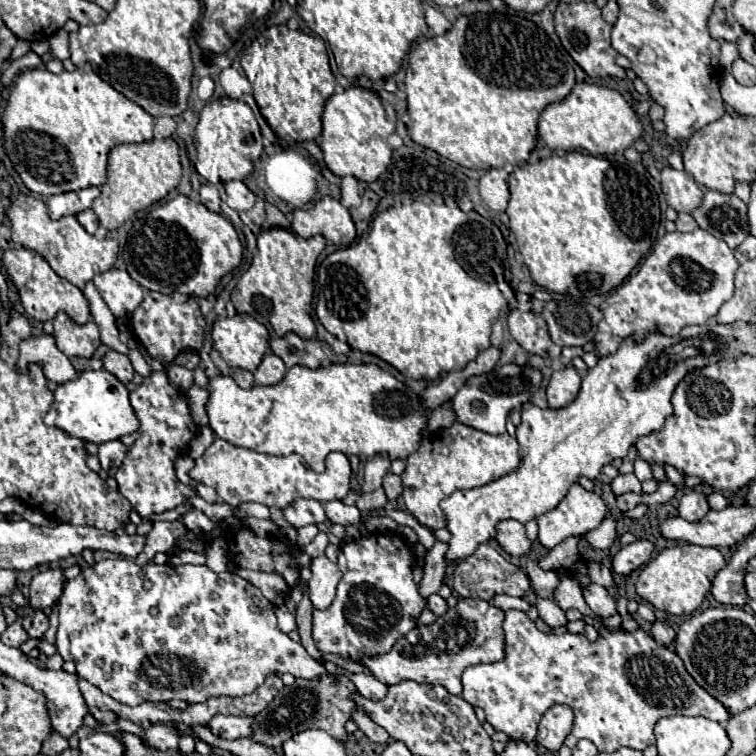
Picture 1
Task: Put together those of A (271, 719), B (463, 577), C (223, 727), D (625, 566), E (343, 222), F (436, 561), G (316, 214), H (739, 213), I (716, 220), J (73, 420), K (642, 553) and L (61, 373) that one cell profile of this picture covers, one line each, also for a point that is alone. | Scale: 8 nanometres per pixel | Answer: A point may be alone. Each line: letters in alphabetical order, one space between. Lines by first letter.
A
B
C
D K
E G
F
H I
J
L

